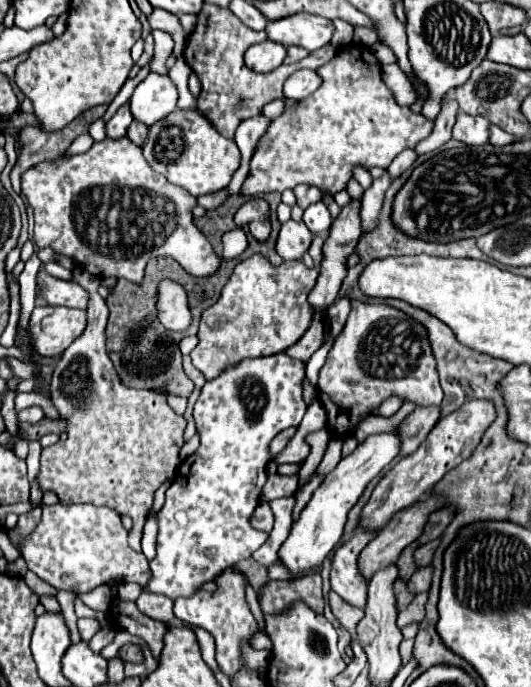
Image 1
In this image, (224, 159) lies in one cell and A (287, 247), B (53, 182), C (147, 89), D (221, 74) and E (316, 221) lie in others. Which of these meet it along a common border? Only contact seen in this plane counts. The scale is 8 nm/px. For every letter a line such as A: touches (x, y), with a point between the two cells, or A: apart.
A: apart
B: touches (165, 176)
C: touches (163, 118)
D: touches (213, 126)
E: apart

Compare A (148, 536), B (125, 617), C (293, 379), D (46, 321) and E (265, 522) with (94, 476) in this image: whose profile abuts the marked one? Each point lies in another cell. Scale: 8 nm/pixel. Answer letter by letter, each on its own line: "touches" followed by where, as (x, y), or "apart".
A: touches (143, 526)
B: apart
C: touches (176, 469)
D: touches (76, 337)
E: apart

